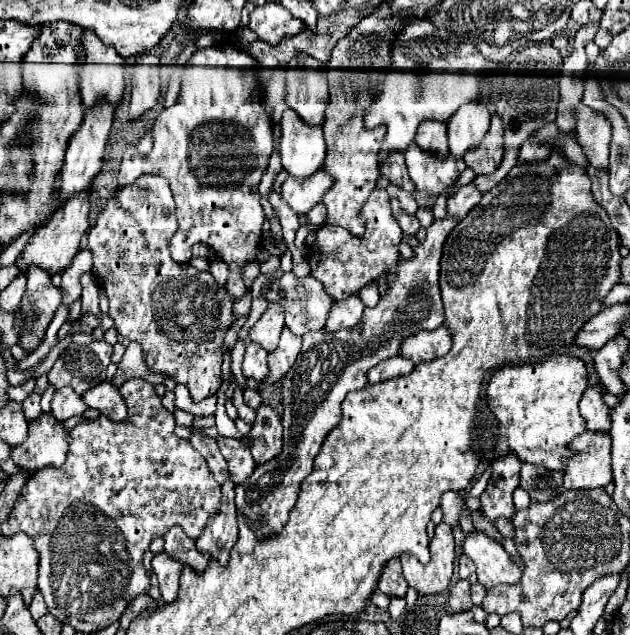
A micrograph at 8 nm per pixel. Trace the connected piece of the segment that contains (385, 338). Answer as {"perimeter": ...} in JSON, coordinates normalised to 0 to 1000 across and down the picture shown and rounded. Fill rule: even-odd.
{"perimeter":[[[710,340],[703,346],[690,346],[678,359],[678,372],[659,391],[659,403],[652,409],[637,409],[630,416],[630,431],[621,431],[621,438],[614,441],[614,460],[602,472],[602,479],[595,485],[583,485],[576,491],[573,513],[557,517],[551,523],[554,535],[544,539],[544,520],[538,520],[538,523],[503,520],[503,523],[490,523],[481,529],[481,548],[478,548],[475,564],[465,573],[465,580],[456,586],[456,592],[446,598],[449,693],[452,693],[449,712],[437,724],[408,734],[405,746],[389,762],[373,769],[376,800],[392,813],[392,819],[395,822],[402,822],[402,819],[421,822],[408,831],[408,844],[414,844],[414,850],[421,850],[421,844],[440,844],[440,838],[446,838],[446,831],[452,828],[452,819],[459,819],[459,806],[465,803],[465,794],[471,791],[471,775],[478,769],[478,759],[494,746],[497,724],[500,724],[516,687],[541,661],[541,633],[548,630],[548,624],[557,614],[573,614],[583,605],[583,586],[598,570],[633,561],[637,535],[643,535],[643,529],[656,529],[668,520],[690,520],[694,513],[703,510],[703,476],[700,476],[700,460],[697,460],[697,409],[700,409],[703,384],[706,384],[713,365],[725,356],[725,350],[729,346],[713,346],[713,340]],[[395,772],[405,775],[405,787],[392,787]]]}

